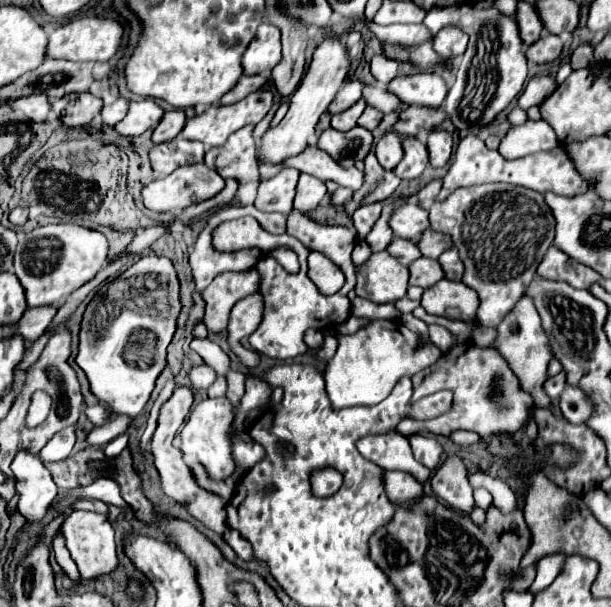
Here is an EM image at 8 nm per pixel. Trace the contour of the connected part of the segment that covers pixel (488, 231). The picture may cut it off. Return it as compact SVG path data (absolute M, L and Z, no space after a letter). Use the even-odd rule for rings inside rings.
M485 183L455 189L445 201L435 201L429 211L430 228L439 233L447 233L453 245L459 249L465 273L461 281L469 285L481 297L481 307L477 307L477 323L483 327L497 327L505 313L513 311L513 305L523 297L525 287L535 277L535 269L541 263L543 253L549 249L555 237L555 219L541 193L527 187L517 187L509 183Z

